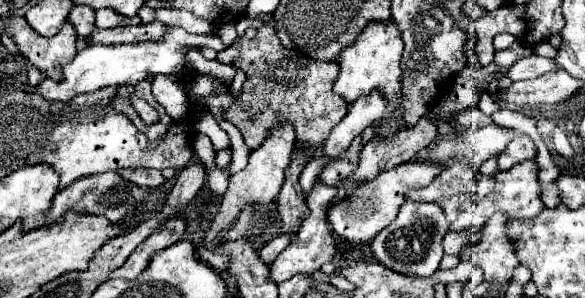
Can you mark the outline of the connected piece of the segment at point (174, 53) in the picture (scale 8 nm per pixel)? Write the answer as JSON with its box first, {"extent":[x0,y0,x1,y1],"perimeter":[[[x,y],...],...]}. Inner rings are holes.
{"extent":[37,27,225,101],"perimeter":[[[171,27],[159,41],[145,41],[133,45],[91,45],[81,49],[73,61],[63,65],[63,79],[43,79],[37,87],[39,95],[49,101],[69,101],[79,93],[93,93],[107,85],[135,85],[143,81],[147,75],[175,75],[185,67],[185,49],[191,47],[211,47],[215,51],[223,51],[225,43],[217,35],[197,35],[189,33],[183,27]]]}

